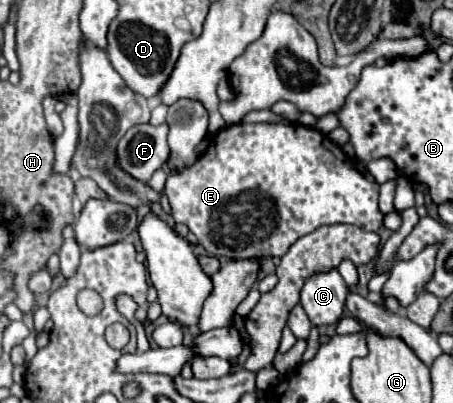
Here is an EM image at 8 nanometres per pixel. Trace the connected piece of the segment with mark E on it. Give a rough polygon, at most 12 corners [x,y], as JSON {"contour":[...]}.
{"contour":[[295,123],[223,127],[165,195],[211,257],[383,227],[379,185]]}

